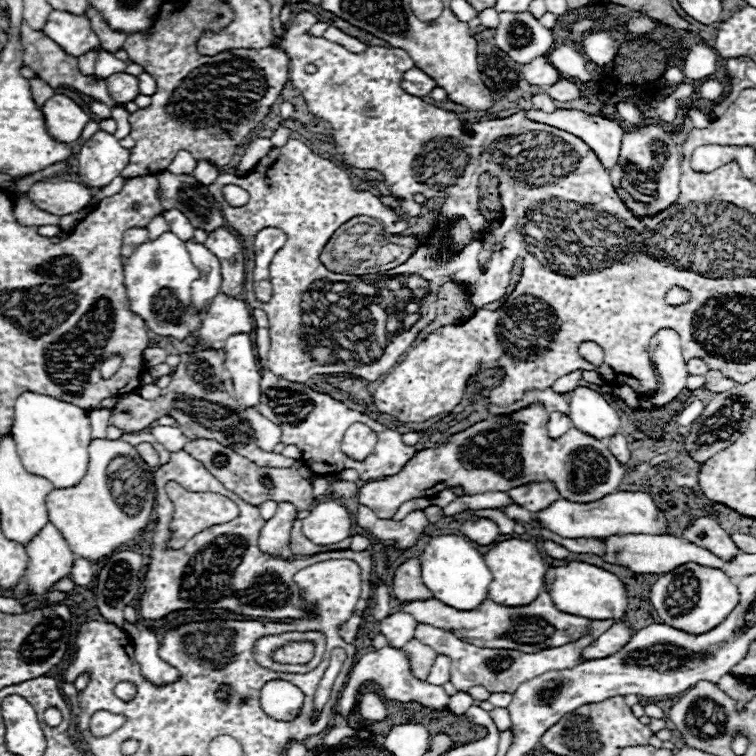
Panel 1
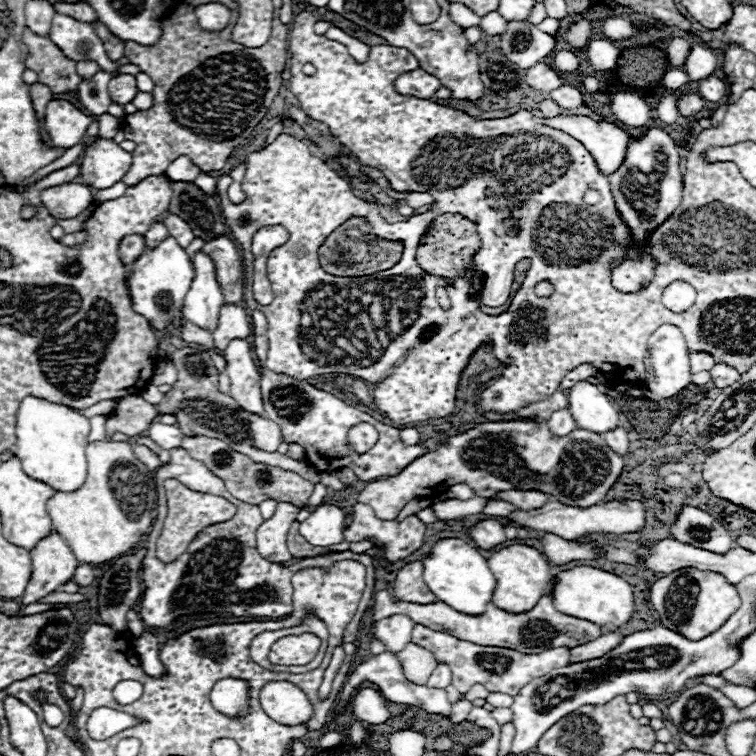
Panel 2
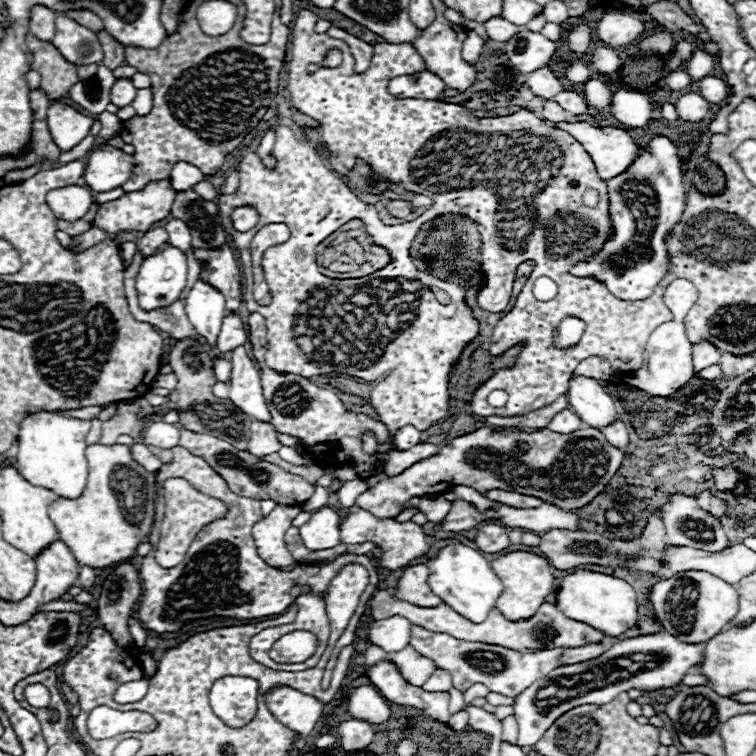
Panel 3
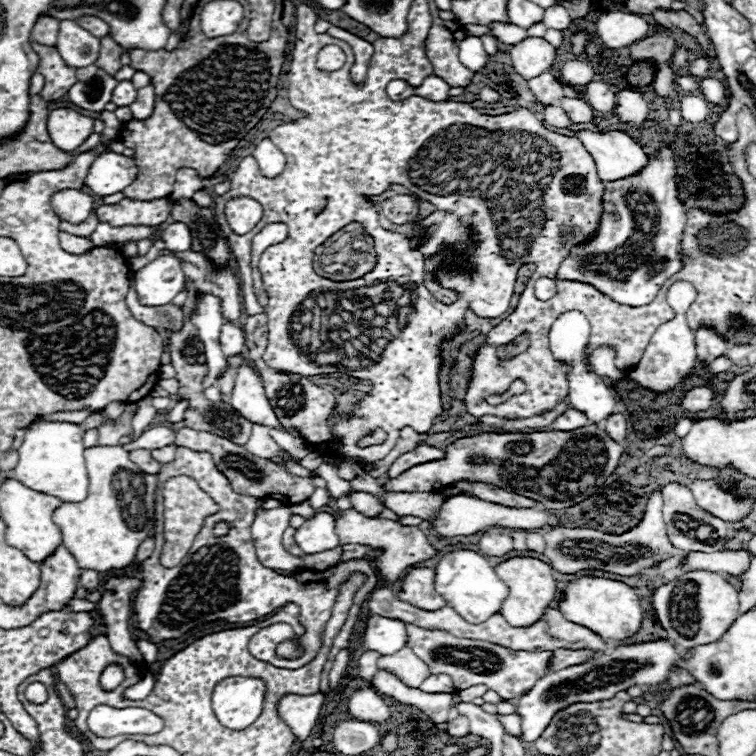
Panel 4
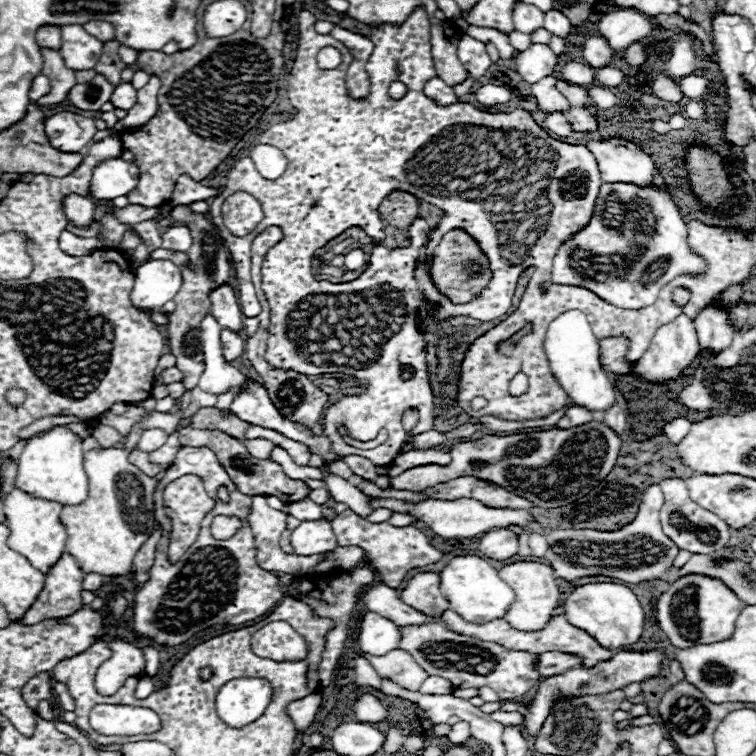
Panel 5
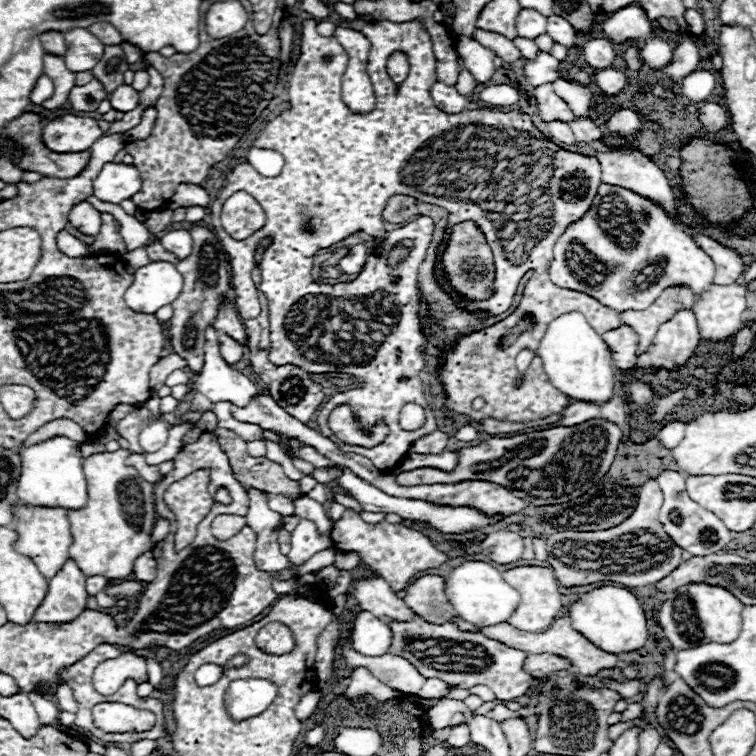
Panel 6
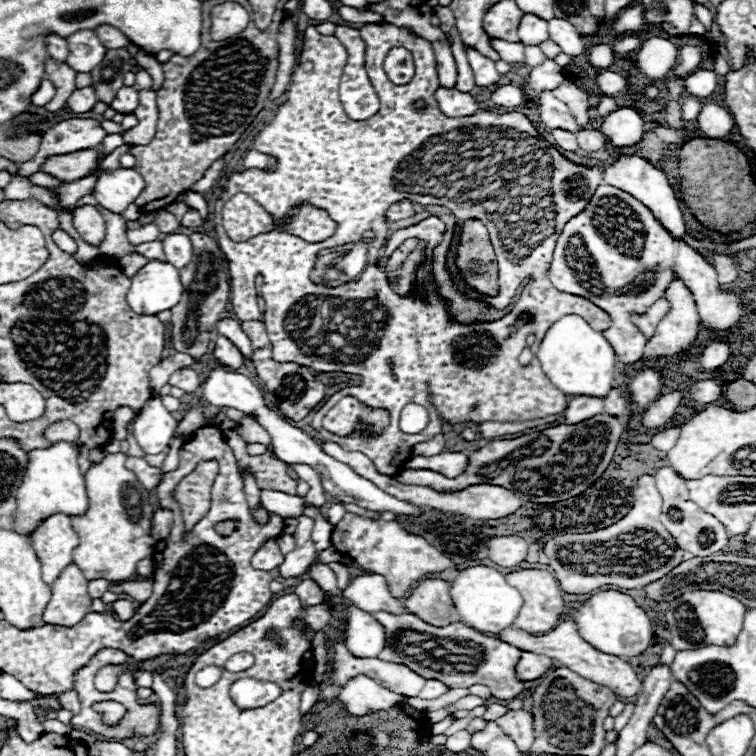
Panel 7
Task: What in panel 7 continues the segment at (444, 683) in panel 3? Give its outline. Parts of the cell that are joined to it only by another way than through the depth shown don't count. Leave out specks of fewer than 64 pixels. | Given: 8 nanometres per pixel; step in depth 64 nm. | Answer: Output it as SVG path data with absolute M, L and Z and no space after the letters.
M426 680L424 688L420 690L420 698L432 700L432 698L438 698L438 696L442 696L446 690L448 690L448 688L446 688L442 682L438 682L438 680Z

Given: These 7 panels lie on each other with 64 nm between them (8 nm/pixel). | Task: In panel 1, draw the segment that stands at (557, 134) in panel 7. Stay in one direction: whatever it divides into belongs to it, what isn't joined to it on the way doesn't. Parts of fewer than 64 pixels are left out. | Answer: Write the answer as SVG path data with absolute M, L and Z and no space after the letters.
M536 94L534 96L534 108L544 110L546 114L550 114L550 112L556 110L556 102L548 94Z

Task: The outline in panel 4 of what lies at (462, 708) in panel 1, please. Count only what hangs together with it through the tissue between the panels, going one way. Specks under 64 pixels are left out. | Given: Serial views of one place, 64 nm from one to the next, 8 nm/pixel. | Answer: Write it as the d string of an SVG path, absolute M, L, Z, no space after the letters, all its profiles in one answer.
M458 716L454 722L450 722L450 724L448 724L448 734L454 736L454 738L462 738L462 736L470 734L468 718L466 718L466 716Z

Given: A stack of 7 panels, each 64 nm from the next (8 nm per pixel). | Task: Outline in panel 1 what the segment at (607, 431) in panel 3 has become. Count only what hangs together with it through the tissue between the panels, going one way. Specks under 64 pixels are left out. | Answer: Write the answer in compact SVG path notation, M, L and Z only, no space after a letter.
M616 432L614 436L610 436L610 440L608 440L608 448L610 448L610 452L612 452L612 454L622 462L622 464L626 464L626 462L630 460L628 440L624 438L622 432Z

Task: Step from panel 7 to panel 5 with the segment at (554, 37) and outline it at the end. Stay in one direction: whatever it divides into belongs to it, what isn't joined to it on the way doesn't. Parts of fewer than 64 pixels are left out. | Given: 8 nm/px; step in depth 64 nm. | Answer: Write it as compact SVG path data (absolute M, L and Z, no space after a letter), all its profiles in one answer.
M552 10L552 12L548 12L546 16L544 16L544 28L550 32L550 34L554 34L554 36L560 36L560 38L568 38L570 36L570 32L572 32L572 24L570 24L570 20L562 14L562 12L558 12L558 10Z

